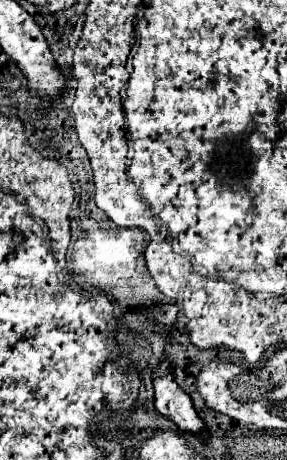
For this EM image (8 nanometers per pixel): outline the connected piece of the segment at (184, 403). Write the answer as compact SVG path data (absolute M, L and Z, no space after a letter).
M169 360L161 362L153 370L153 390L155 390L155 408L173 420L181 430L195 432L201 440L209 440L203 420L197 416L191 398L177 386L173 376L173 364Z

